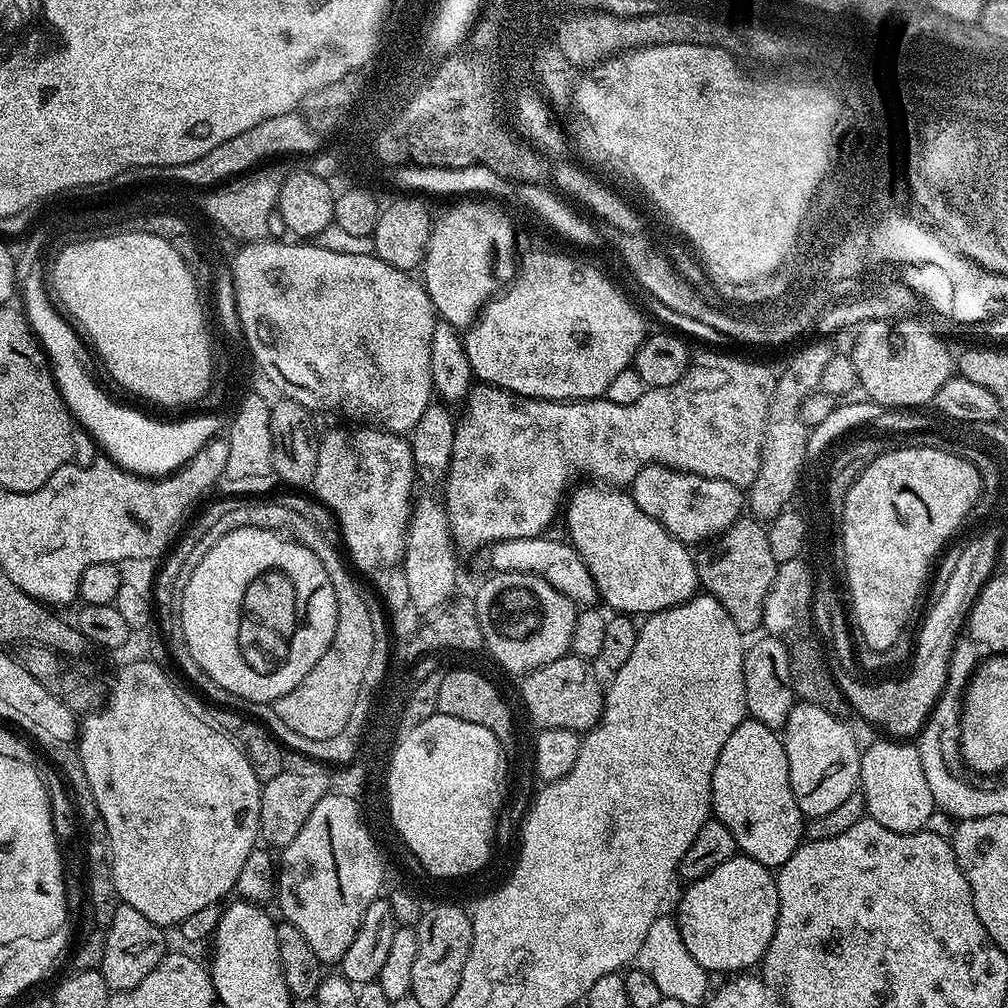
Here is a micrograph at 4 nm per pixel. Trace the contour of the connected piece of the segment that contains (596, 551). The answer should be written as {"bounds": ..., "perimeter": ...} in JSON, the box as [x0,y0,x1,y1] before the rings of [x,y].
{"bounds":[562,482,697,614],"perimeter":[[[600,482],[587,483],[581,488],[573,487],[567,493],[562,520],[564,516],[564,524],[568,527],[566,540],[585,563],[599,599],[604,599],[616,614],[651,614],[685,604],[697,595],[696,562],[689,545],[671,536],[661,524],[650,518],[650,514],[638,510],[634,498],[627,491],[616,486],[605,486]]]}

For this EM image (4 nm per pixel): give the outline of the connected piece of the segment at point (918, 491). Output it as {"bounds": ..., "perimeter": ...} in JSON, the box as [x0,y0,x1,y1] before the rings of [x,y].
{"bounds":[842,446,976,650],"perimeter":[[[913,446],[910,449],[896,448],[884,452],[874,458],[870,462],[870,466],[866,466],[857,480],[853,482],[852,488],[844,500],[842,565],[844,565],[845,574],[848,575],[848,596],[852,599],[852,616],[856,619],[854,627],[862,630],[862,638],[866,638],[866,646],[870,646],[874,650],[886,650],[886,646],[892,644],[892,640],[901,641],[904,627],[907,626],[908,619],[912,616],[912,610],[916,606],[916,599],[919,598],[920,591],[924,588],[924,579],[933,571],[933,568],[928,565],[928,560],[936,564],[932,556],[936,553],[936,548],[940,548],[940,540],[944,540],[944,536],[948,536],[948,532],[952,532],[952,528],[956,528],[960,516],[964,516],[965,509],[972,504],[975,496],[976,472],[972,472],[972,468],[968,468],[968,464],[960,464],[960,460],[952,460],[952,456],[944,456],[944,452],[935,452],[932,446],[925,446],[925,448]]]}

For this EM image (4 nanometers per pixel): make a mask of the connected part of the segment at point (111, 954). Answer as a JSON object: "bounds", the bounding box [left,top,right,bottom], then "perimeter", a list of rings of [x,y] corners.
{"bounds":[98,903,170,992],"perimeter":[[[121,903],[114,910],[114,918],[107,921],[108,934],[103,937],[105,956],[98,969],[106,978],[112,992],[125,992],[142,982],[154,966],[160,964],[160,959],[169,951],[170,945],[164,941],[165,929],[159,924],[150,922],[143,914],[138,914],[134,906]]]}

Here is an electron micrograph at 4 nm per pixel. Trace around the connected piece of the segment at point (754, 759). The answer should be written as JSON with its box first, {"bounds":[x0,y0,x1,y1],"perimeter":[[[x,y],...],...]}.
{"bounds":[712,718,806,870],"perimeter":[[[745,718],[734,730],[734,734],[730,734],[730,738],[726,738],[726,746],[722,746],[722,750],[718,754],[718,762],[714,766],[714,774],[712,775],[712,812],[715,819],[721,820],[726,826],[726,830],[730,830],[730,834],[734,834],[734,842],[737,849],[743,855],[749,856],[754,862],[758,862],[769,870],[779,870],[792,857],[794,850],[800,847],[802,837],[806,832],[806,824],[798,810],[798,802],[794,802],[794,790],[790,786],[790,766],[786,758],[783,739],[778,735],[777,729],[767,728],[766,726],[762,726],[762,722]]]}

